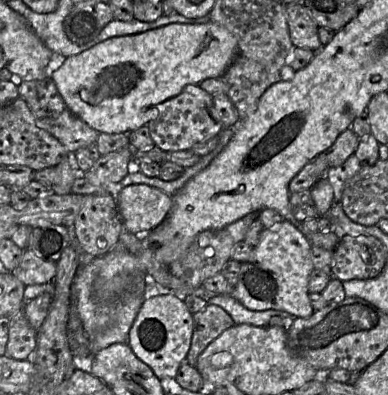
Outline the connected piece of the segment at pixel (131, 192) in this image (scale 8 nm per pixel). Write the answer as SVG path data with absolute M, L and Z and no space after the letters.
M144 184L129 185L116 196L124 229L144 235L168 216L174 196Z

